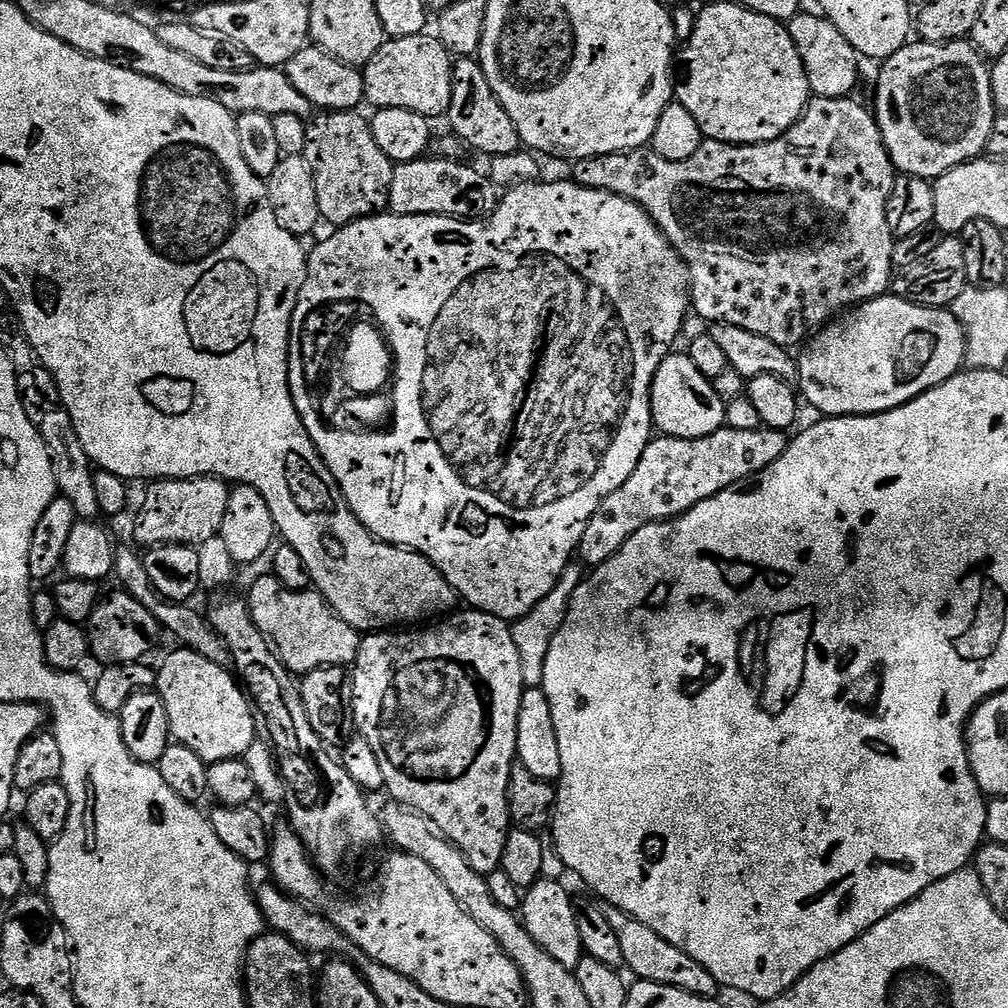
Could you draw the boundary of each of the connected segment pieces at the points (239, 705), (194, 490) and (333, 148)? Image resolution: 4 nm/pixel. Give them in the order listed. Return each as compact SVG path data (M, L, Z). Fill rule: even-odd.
M191 648L176 649L165 658L164 665L159 665L155 686L166 706L171 739L194 750L207 765L241 759L258 738L258 716L245 689L228 668L210 662Z
M196 476L193 480L157 480L147 485L144 505L136 516L136 540L145 549L159 548L161 544L201 546L207 540L215 541L220 534L222 518L226 518L229 485L215 476Z
M356 110L324 112L308 124L308 145L303 157L314 174L320 215L332 226L352 224L355 220L383 213L388 208L394 165L382 150L378 150L372 125L360 114Z

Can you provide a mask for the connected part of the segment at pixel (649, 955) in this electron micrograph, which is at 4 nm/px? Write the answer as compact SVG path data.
M597 899L595 903L599 912L610 921L614 934L618 934L618 942L622 945L624 968L632 971L636 980L649 980L662 986L674 986L678 990L686 990L695 996L711 1000L721 995L719 993L722 992L721 984L716 981L714 974L710 974L710 970L706 970L706 966L702 966L702 962L694 962L690 954L682 954L678 946L670 946L666 938L658 938L658 934L650 930L650 926L642 926L642 922L620 912L618 906L602 899Z

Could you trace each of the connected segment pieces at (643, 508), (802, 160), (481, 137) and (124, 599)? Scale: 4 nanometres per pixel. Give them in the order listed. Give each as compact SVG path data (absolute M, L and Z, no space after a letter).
M725 426L697 440L657 435L648 441L638 466L634 466L634 474L606 497L594 518L590 518L586 534L582 534L579 559L588 566L605 564L642 526L657 520L675 520L698 506L698 502L706 502L706 498L714 498L714 494L778 462L788 448L789 439L787 431L763 426L758 430L734 430Z
M817 96L809 99L807 108L805 108L802 115L800 115L800 120L794 122L794 126L790 126L790 130L786 130L784 135L778 137L776 140L771 140L770 142L762 142L761 144L727 144L726 142L705 139L704 143L698 146L698 150L694 155L690 158L686 158L682 162L670 162L666 158L659 156L658 153L652 151L651 147L645 146L643 148L633 148L631 152L615 152L609 156L591 156L585 160L575 161L575 163L571 165L571 168L572 173L570 173L570 176L575 183L586 186L587 188L606 190L610 194L618 194L622 198L634 202L642 210L646 210L646 214L656 223L658 230L670 242L672 249L684 259L684 264L688 268L691 311L702 314L702 318L706 318L712 324L742 326L742 330L750 330L754 334L762 334L762 338L770 338L770 342L781 344L783 348L791 349L793 347L792 344L800 346L805 343L806 337L809 335L808 328L812 328L811 330L819 329L821 325L831 321L837 314L843 313L845 310L851 310L859 305L866 304L869 300L876 300L879 296L885 295L885 293L893 287L894 269L892 266L892 246L894 237L890 230L890 226L886 222L886 206L888 205L888 195L894 186L898 173L896 168L892 165L892 159L886 150L886 146L882 142L882 134L876 125L875 115L873 115L869 109L867 112L867 110L856 101L856 98L822 98L821 96Z
M460 58L452 66L452 93L450 94L450 110L446 117L451 135L460 139L461 144L481 152L485 158L498 154L514 154L521 151L518 126L506 114L502 102L490 90L490 82L486 82L486 74L482 70L479 59Z
M116 590L109 600L104 598L97 603L88 619L86 631L89 653L93 657L97 656L104 666L143 661L144 655L155 646L156 639L162 636L161 626L153 614L123 590Z

